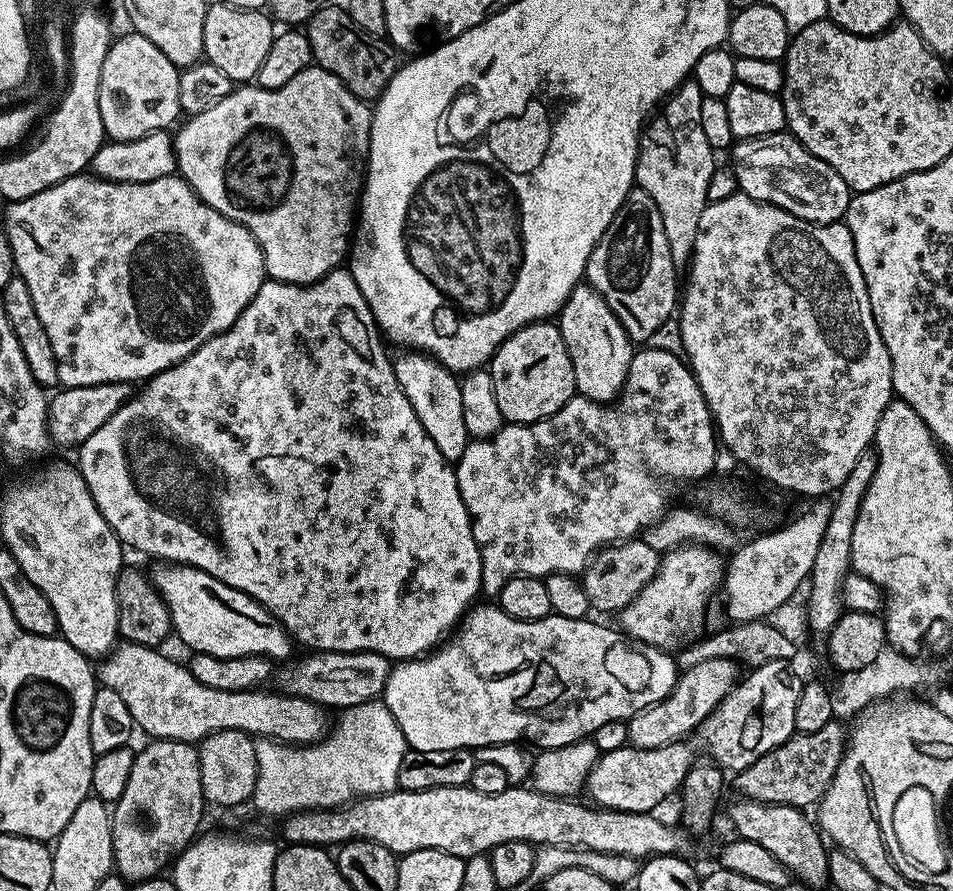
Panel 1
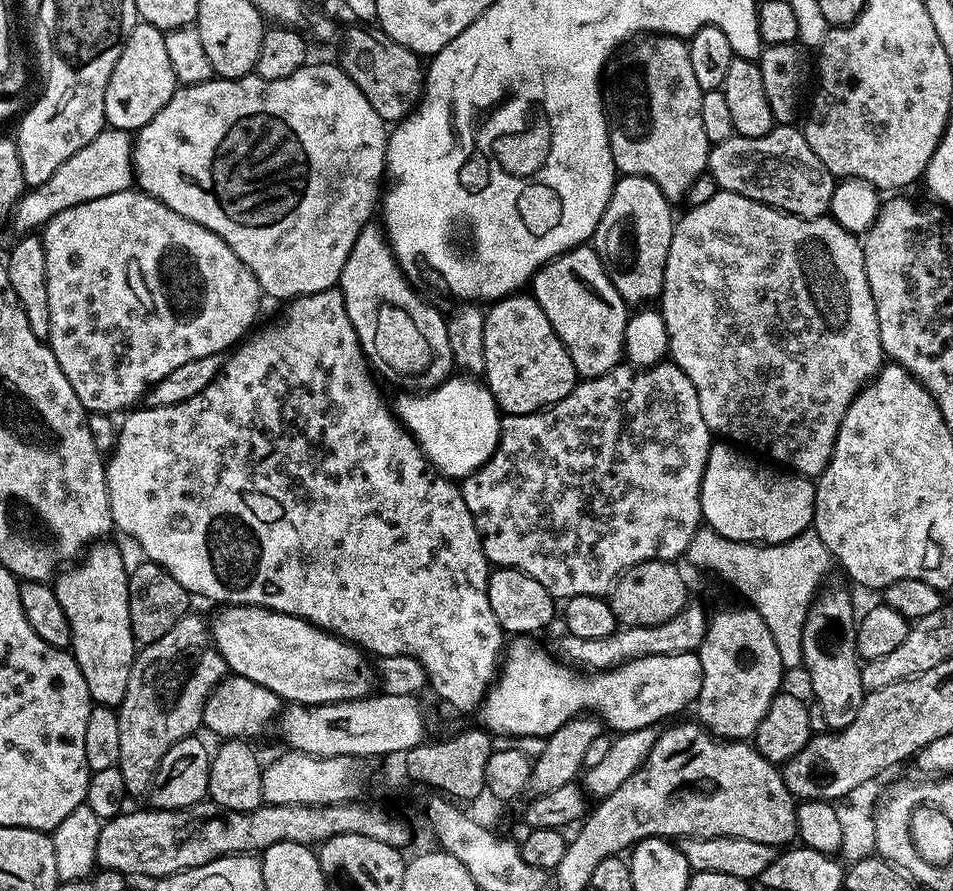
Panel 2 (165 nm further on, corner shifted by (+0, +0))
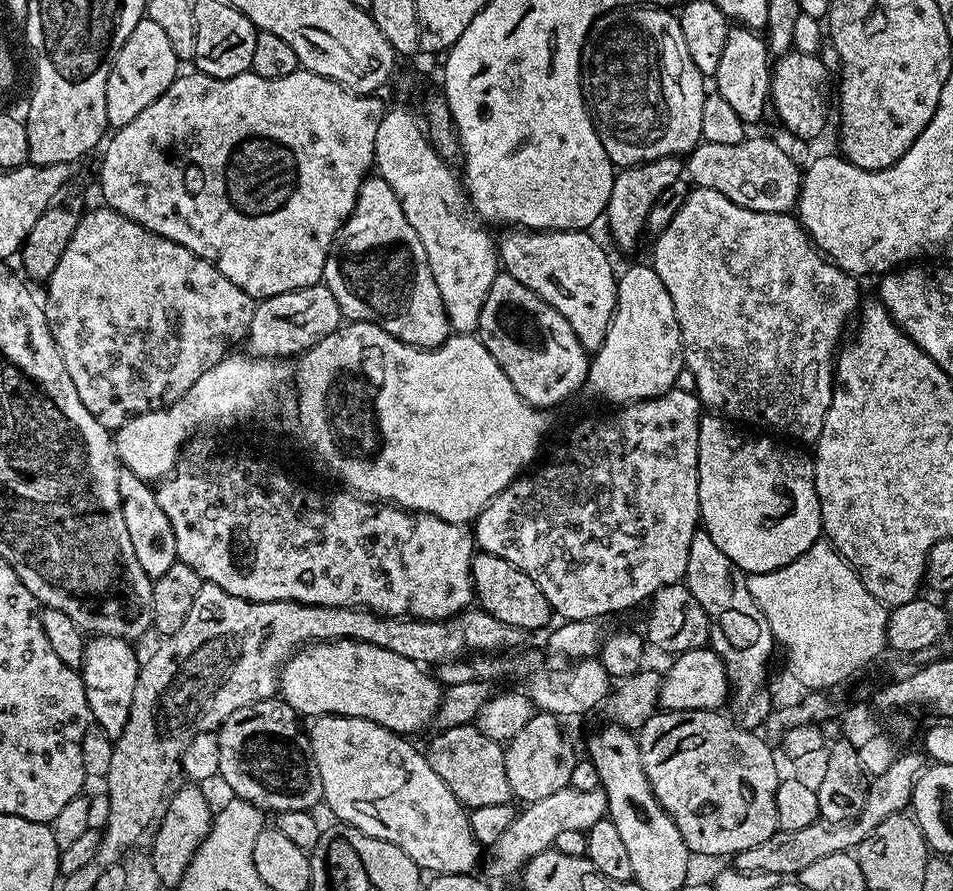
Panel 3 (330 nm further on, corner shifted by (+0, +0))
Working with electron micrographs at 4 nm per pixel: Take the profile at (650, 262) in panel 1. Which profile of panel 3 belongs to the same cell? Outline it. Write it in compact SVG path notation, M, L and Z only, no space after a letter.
M667 156L657 160L647 160L645 164L633 164L631 168L620 168L614 178L614 186L608 190L608 207L606 209L606 220L608 216L608 232L612 240L624 252L632 252L640 244L640 235L645 235L648 219L650 218L650 206L654 206L658 194L666 190L675 180L681 179L682 160L679 156Z

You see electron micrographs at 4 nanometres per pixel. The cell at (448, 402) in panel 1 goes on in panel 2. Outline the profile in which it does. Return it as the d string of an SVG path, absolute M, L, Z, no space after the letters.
M368 223L362 234L358 234L358 242L354 242L354 250L350 250L346 266L342 266L338 287L346 302L346 314L350 314L350 322L358 334L358 342L373 369L379 370L380 367L384 367L390 375L400 379L399 387L404 390L436 388L453 375L454 365L445 313L440 313L434 305L427 304L416 293L419 291L401 270L388 237L379 223Z

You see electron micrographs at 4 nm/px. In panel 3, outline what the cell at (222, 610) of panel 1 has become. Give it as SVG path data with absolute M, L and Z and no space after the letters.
M321 640L303 645L296 649L280 669L279 695L301 717L317 716L353 716L366 718L375 724L381 724L392 732L413 734L420 732L429 723L435 721L440 708L442 685L431 671L425 670L416 661L402 658L382 646L374 646L361 640Z

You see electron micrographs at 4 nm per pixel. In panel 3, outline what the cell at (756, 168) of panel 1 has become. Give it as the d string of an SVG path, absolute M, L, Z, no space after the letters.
M749 135L734 146L718 146L701 142L686 156L686 176L695 187L718 190L718 194L726 194L726 198L730 198L730 202L734 202L738 206L746 206L746 210L791 213L800 196L801 175L801 165L796 165L788 157L787 150L779 148L774 141L767 140L764 136Z

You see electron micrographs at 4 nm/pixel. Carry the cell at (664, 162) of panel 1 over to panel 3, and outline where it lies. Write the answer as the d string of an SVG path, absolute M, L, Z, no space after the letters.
M616 8L613 12L603 12L592 24L584 49L580 51L580 89L584 95L584 105L588 107L588 117L592 120L594 130L612 159L613 165L620 168L631 168L633 164L645 164L647 160L657 160L667 156L683 157L692 151L702 140L702 102L706 95L706 77L694 66L690 54L686 50L686 42L682 38L682 26L675 15L663 12L660 8Z

